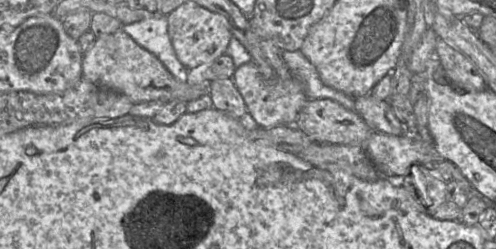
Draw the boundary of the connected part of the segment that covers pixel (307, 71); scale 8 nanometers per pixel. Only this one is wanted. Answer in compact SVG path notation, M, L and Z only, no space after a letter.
M297 51L282 52L283 60L290 70L292 77L298 80L310 100L332 99L348 110L355 111L355 100L345 93L326 86L320 80L315 66L301 53Z

